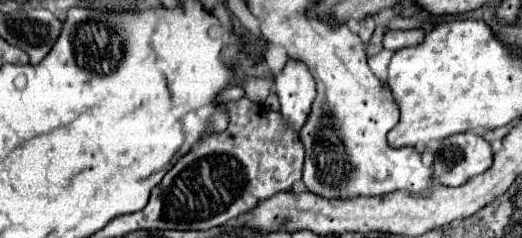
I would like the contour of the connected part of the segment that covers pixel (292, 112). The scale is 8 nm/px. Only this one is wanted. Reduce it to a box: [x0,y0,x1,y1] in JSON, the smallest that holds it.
[274,60,316,132]

